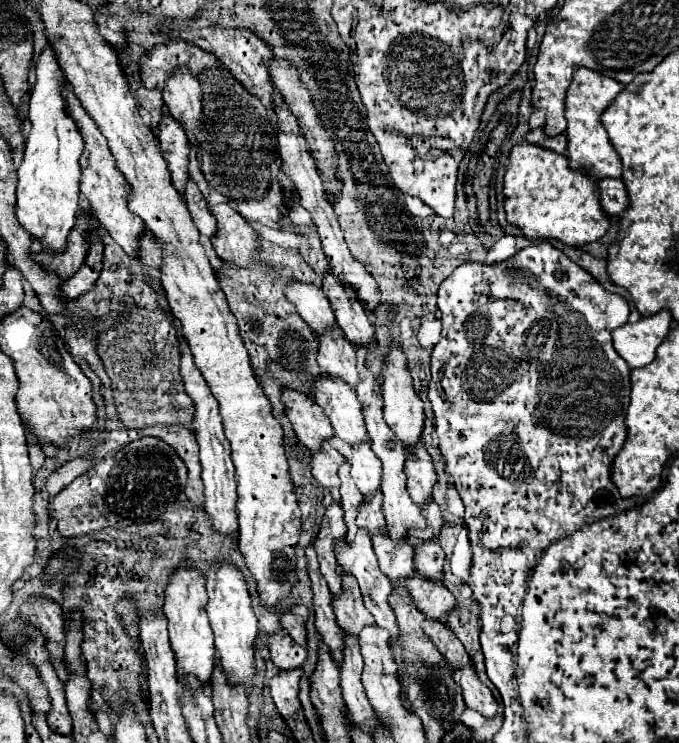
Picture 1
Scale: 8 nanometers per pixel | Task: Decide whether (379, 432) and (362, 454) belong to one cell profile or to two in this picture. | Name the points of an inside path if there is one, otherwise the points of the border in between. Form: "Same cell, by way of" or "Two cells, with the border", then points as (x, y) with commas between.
Two cells, with the border (370, 441), (372, 451), (376, 453), (383, 467), (381, 492)

